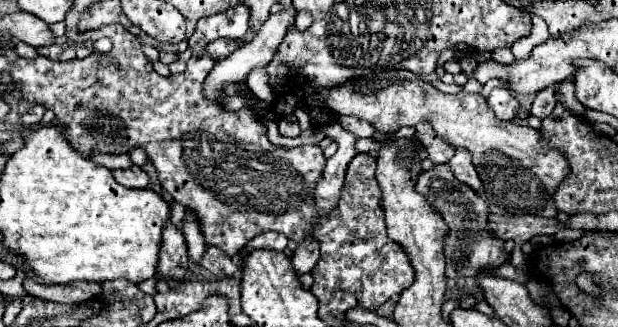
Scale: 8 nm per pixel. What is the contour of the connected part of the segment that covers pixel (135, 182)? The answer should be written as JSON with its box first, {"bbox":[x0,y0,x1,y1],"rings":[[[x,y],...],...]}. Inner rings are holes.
{"bbox":[112,166,150,188],"rings":[[[132,166],[128,170],[112,170],[112,176],[118,184],[126,188],[148,188],[150,178],[140,166]]]}

